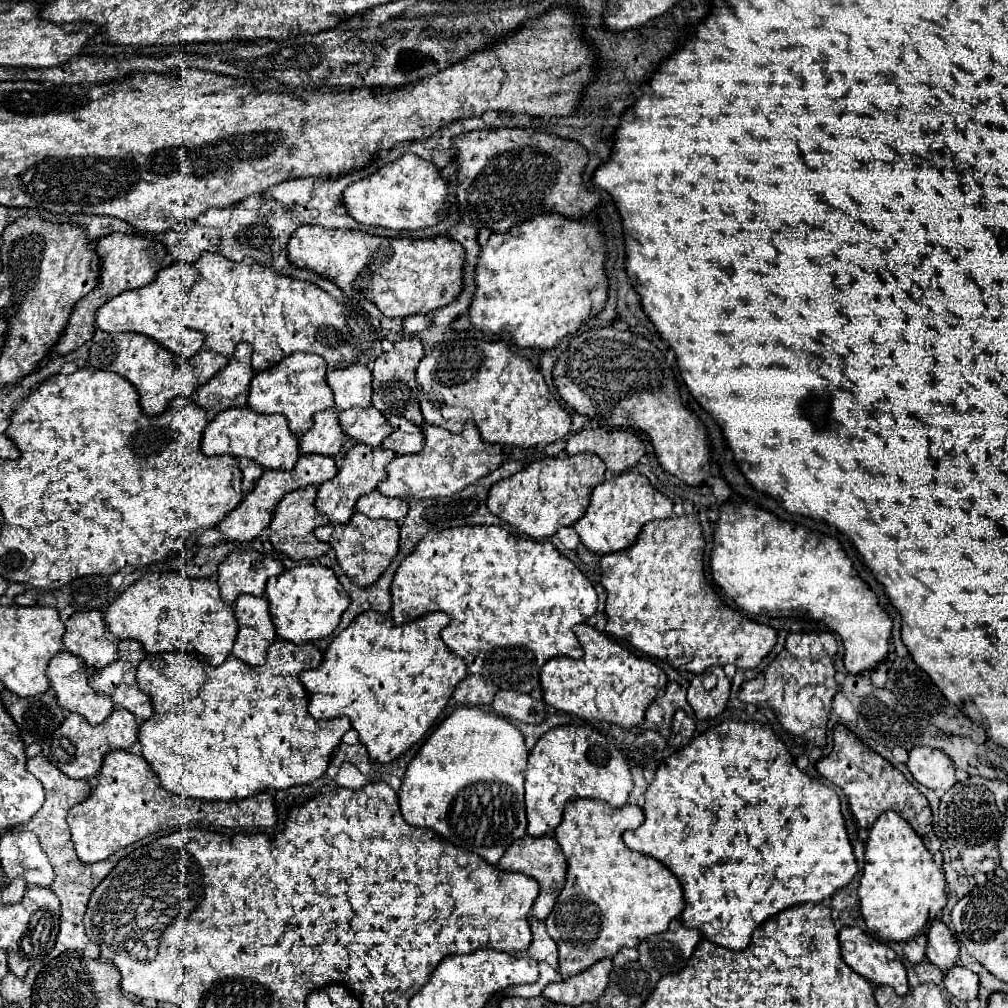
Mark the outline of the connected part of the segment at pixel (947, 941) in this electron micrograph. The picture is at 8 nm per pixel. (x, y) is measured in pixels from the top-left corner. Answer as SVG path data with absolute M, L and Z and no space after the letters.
M934 919L930 923L926 937L928 937L926 957L930 963L934 963L942 971L946 971L958 963L956 961L958 959L958 939L940 919Z

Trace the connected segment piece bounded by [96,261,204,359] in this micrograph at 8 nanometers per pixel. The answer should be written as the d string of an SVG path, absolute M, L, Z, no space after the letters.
M178 261L172 263L156 273L156 279L140 289L124 291L110 301L106 301L96 315L96 327L108 333L118 333L118 331L134 331L134 333L144 333L150 335L154 341L158 341L162 347L182 355L182 357L192 357L204 347L204 335L202 331L190 329L180 325L180 301L186 301L188 291L194 287L194 283L200 281L200 273L192 263Z

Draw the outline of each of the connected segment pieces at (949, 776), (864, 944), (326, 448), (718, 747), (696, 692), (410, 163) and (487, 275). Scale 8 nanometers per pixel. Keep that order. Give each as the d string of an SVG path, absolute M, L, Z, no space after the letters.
M914 747L910 751L910 759L908 759L908 771L912 773L912 777L928 787L928 789L950 789L956 783L954 777L954 763L952 759L940 751L940 749L932 749L932 747Z
M844 927L844 929L839 932L838 937L842 959L846 961L848 967L852 967L858 975L862 975L862 977L864 977L866 981L870 981L872 985L890 985L890 987L896 991L896 995L900 995L900 997L908 993L906 969L904 969L902 961L898 959L898 955L896 955L888 945L884 945L884 943L880 943L878 939L866 935L866 933L860 931L858 927Z
M336 411L316 413L314 425L300 437L300 453L334 457L344 443L344 433L338 425Z
M722 721L716 727L710 727L708 731L704 731L700 737L692 739L692 743L688 743L688 747L682 747L680 751L672 753L656 771L656 779L652 785L648 785L648 791L644 793L646 797L646 805L644 805L644 823L634 831L626 831L624 833L624 843L638 853L650 855L654 859L658 859L662 865L666 865L680 881L682 891L684 891L684 911L682 911L682 923L684 927L696 927L704 939L720 945L720 947L728 947L734 951L740 951L744 947L748 947L752 931L764 923L768 917L792 907L792 905L800 905L800 903L822 903L824 899L832 897L838 889L846 887L852 877L858 873L858 865L852 853L852 845L846 833L846 825L844 825L844 817L840 813L840 799L838 795L828 789L826 785L810 779L806 773L802 773L792 755L788 753L786 745L776 737L776 733L762 723L738 723L738 721Z
M712 667L706 673L714 673L718 677L718 683L712 691L706 691L702 687L704 675L694 675L688 687L688 703L694 709L698 719L710 719L710 717L720 715L730 697L730 681L726 679L722 667Z
M406 153L394 163L384 165L370 177L360 179L350 187L346 187L344 207L350 217L354 217L358 223L364 225L396 231L424 229L436 225L446 217L448 211L446 197L448 197L448 185L440 177L438 169L428 161L412 153Z
M544 213L506 233L492 233L476 261L476 291L468 307L470 323L484 333L508 333L518 347L552 349L564 335L574 333L590 315L602 309L608 289L604 259L606 245L598 227L568 221L558 213Z

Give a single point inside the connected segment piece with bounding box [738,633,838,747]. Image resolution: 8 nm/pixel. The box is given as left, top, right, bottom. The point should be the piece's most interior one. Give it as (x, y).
(799, 684)

